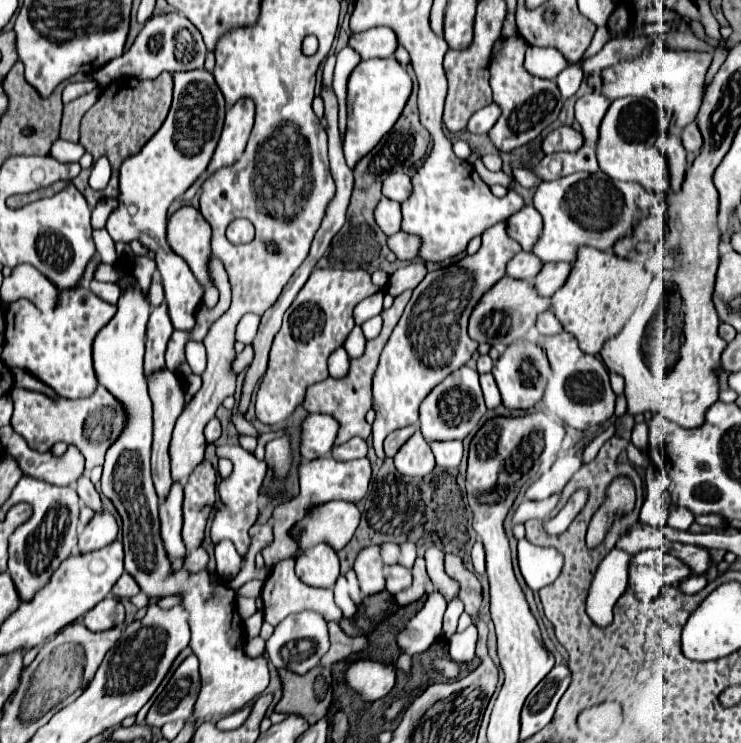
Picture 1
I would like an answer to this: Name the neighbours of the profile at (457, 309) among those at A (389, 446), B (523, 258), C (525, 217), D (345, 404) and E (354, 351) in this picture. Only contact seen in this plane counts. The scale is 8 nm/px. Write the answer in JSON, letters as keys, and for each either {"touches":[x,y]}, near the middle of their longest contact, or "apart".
{"A":{"touches":[392,431]},"B":{"touches":[510,259]},"C":{"touches":[511,237]},"D":{"touches":[382,349]},"E":"apart"}

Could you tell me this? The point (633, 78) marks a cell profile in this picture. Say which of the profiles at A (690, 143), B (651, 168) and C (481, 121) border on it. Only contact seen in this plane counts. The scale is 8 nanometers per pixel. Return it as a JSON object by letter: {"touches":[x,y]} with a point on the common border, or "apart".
{"A":{"touches":[687,125]},"B":{"touches":[638,97]},"C":"apart"}

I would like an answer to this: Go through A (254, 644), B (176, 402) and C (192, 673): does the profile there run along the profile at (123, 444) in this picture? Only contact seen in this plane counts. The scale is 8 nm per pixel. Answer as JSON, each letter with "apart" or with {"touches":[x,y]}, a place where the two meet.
{"A":{"touches":[248,654]},"B":{"touches":[152,439]},"C":{"touches":[199,685]}}

